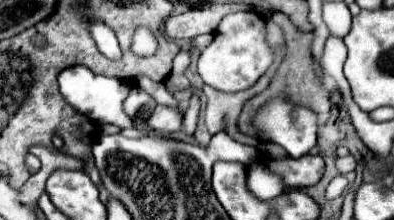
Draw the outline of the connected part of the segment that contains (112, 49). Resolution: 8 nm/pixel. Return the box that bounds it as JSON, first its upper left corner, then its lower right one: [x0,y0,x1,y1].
[91,23,121,59]

